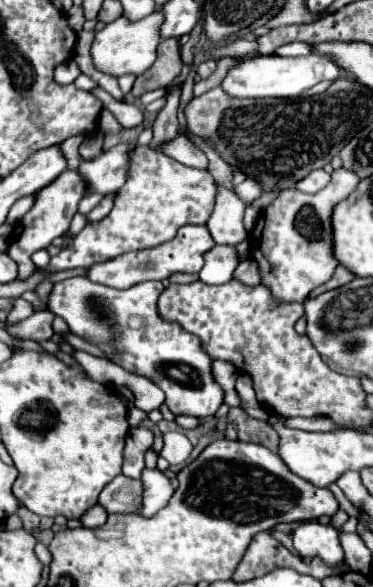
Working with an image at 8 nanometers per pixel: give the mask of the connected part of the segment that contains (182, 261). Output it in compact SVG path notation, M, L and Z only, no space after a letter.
M184 225L172 241L166 241L164 245L158 245L154 249L144 249L140 253L124 253L112 261L96 263L86 271L86 277L90 281L114 289L128 289L148 279L164 281L174 273L198 273L204 267L204 253L208 253L210 249L212 249L212 237L206 225Z

